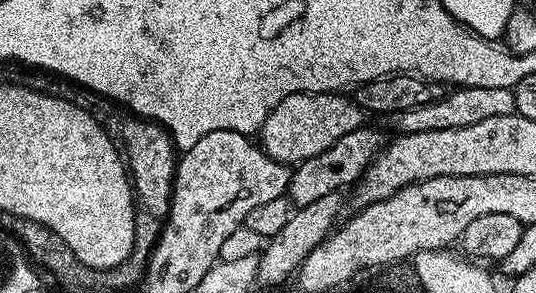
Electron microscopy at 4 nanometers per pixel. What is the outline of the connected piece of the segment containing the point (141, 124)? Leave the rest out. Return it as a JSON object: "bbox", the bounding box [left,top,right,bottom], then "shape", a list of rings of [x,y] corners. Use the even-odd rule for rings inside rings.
{"bbox":[118,115,178,219],"shape":[[[135,115],[129,118],[121,124],[118,137],[122,142],[135,200],[143,212],[161,219],[167,218],[172,207],[172,180],[176,178],[178,150],[163,125]]]}

